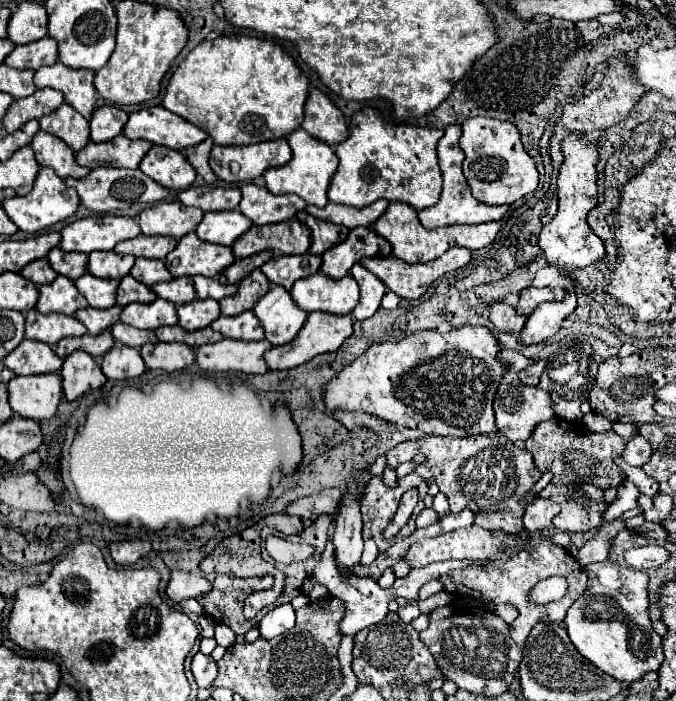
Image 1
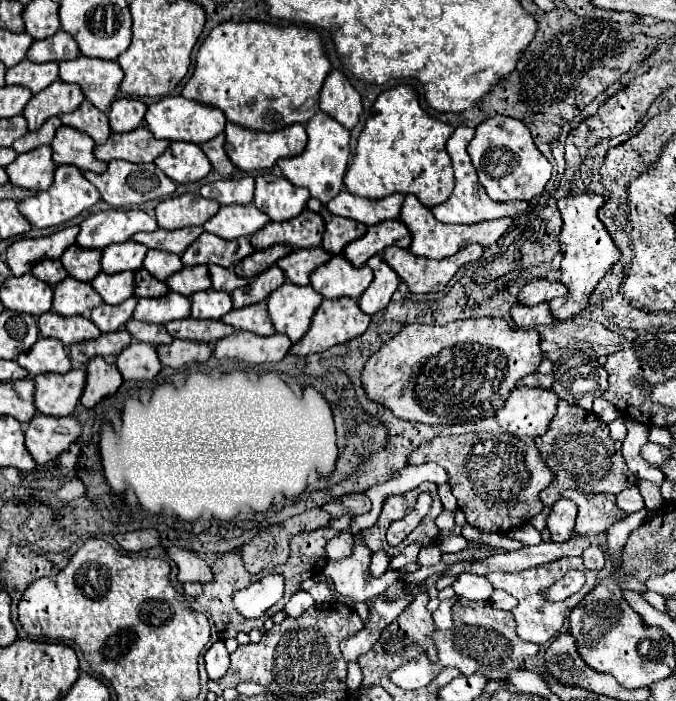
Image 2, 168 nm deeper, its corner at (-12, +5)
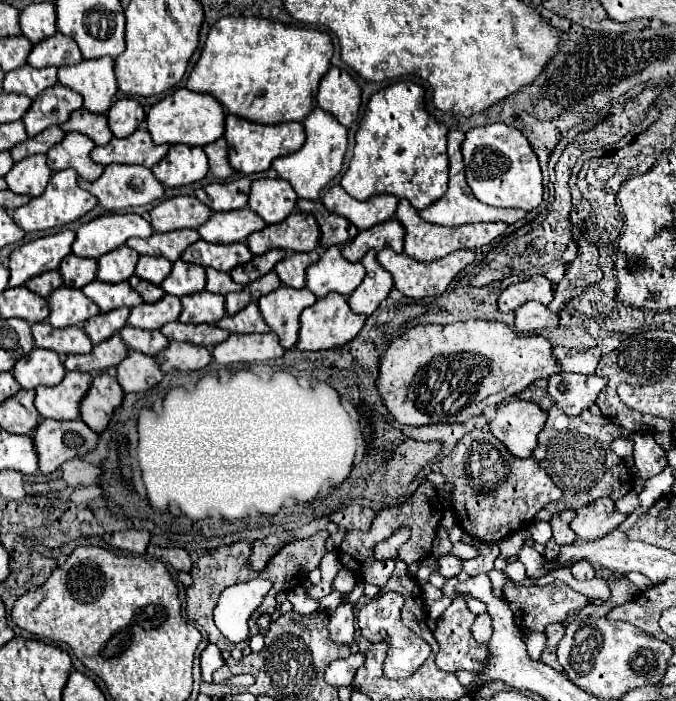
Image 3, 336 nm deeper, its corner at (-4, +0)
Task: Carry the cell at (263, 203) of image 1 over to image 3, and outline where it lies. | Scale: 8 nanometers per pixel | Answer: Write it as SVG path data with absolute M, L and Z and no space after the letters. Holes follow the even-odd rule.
M262 178L252 182L248 206L264 218L266 224L282 222L296 208L296 192L282 178Z

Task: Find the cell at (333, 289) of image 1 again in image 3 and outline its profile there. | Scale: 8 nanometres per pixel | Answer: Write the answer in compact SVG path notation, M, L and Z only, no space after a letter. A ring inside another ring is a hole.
M332 246L320 252L320 260L306 270L306 288L312 290L316 298L328 292L338 292L350 296L364 278L362 262L348 262L340 254L340 246Z

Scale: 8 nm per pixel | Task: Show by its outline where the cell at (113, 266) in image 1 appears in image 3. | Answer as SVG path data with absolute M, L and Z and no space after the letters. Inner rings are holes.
M120 246L114 252L104 254L104 258L98 260L98 280L100 282L108 282L108 284L116 284L116 282L124 282L134 274L138 262L138 252L128 248L128 246Z

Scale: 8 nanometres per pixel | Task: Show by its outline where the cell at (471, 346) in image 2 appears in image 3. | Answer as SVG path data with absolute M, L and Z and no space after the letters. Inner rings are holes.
M464 320L454 324L428 324L410 328L400 338L392 340L390 348L380 360L382 376L378 378L378 392L384 398L386 408L400 424L424 426L438 422L466 422L472 416L482 414L486 406L498 406L510 400L526 386L540 378L560 374L560 362L552 354L552 344L544 336L518 336L504 322Z

